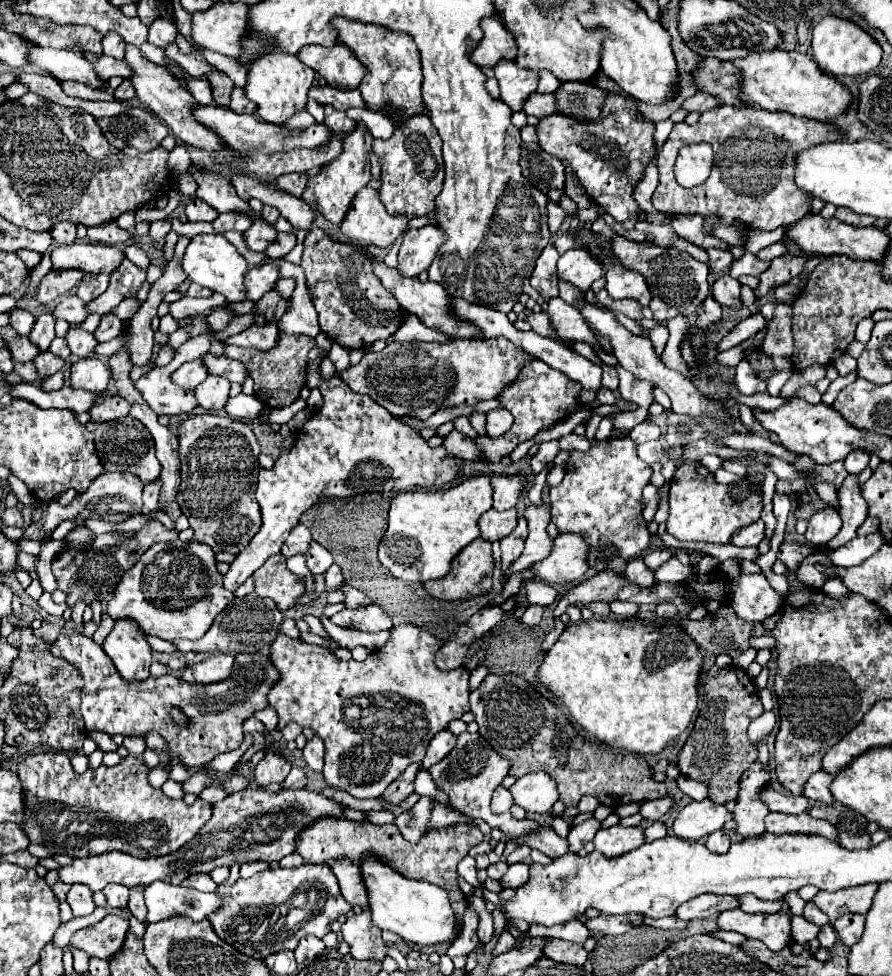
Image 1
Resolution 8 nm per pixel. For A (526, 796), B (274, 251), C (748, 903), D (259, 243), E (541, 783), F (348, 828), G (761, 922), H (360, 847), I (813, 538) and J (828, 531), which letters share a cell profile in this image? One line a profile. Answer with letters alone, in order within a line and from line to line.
A E
B
C
D
F H
G
I J

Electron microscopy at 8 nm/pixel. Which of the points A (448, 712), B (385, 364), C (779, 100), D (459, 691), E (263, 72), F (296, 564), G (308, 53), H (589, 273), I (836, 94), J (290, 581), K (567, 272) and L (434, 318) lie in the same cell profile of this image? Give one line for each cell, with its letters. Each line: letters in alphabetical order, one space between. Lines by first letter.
A D
B
C I
E
F
G
H K
J
L

